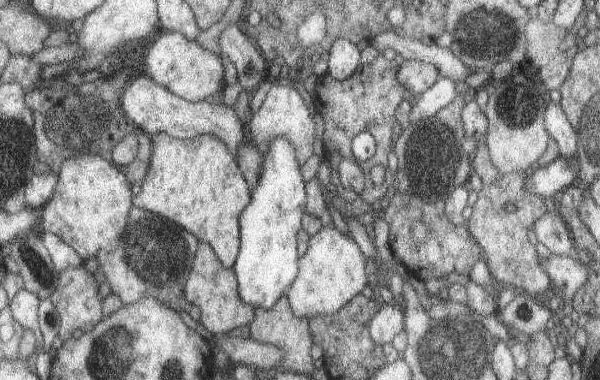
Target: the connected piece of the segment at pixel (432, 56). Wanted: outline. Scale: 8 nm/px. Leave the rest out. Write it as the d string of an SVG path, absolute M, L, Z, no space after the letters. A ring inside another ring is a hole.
M399 30L381 32L371 38L371 44L379 50L379 54L385 48L393 48L403 60L421 60L421 62L433 64L441 72L443 78L451 78L459 86L463 86L465 76L469 76L473 72L465 62L461 62L461 58L455 56L453 50L439 48L439 46L435 46L435 42L431 46L427 46L419 38L405 36Z

